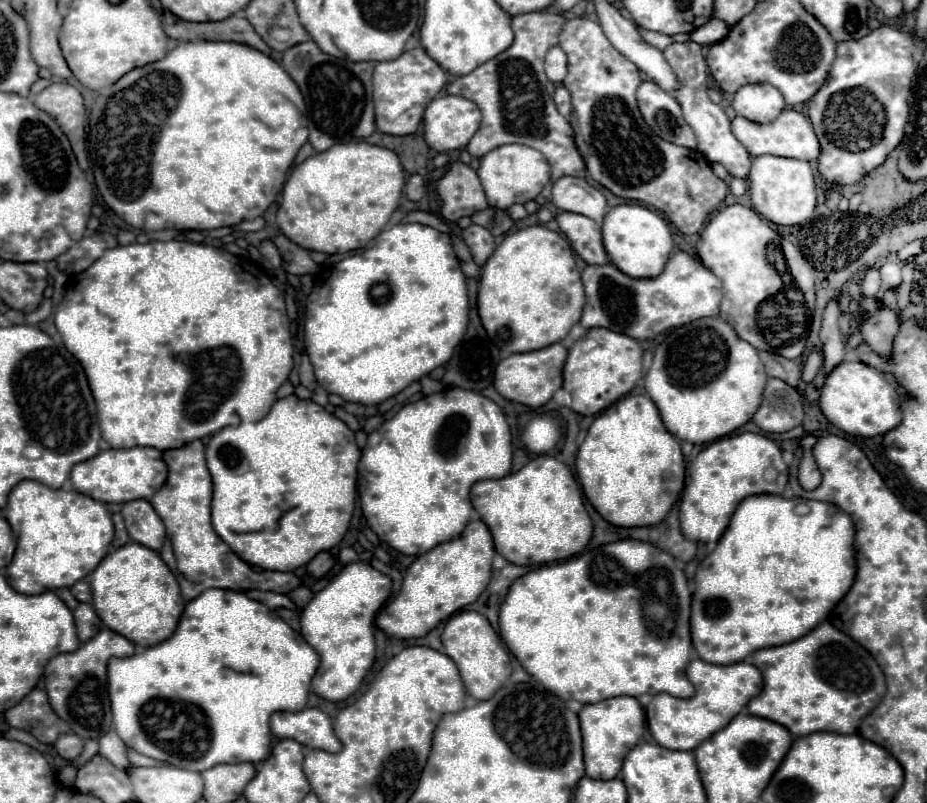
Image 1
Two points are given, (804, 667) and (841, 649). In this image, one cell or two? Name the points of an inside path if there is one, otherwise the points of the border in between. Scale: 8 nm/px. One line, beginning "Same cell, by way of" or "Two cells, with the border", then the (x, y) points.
Same cell, by way of (823, 660)

